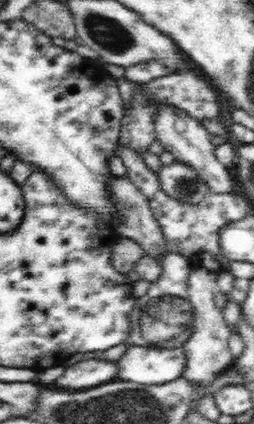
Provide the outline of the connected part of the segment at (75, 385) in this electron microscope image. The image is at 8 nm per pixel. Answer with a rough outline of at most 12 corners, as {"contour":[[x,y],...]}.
{"contour":[[94,358],[64,366],[56,387],[86,390],[116,378],[118,361]]}

